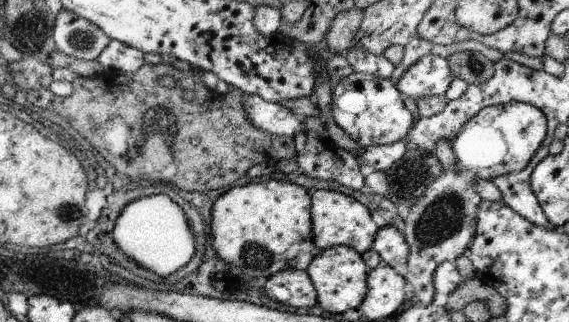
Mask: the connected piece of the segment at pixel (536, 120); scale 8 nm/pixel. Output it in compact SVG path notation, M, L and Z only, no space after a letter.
M522 102L489 106L464 125L461 133L450 141L455 163L443 171L425 189L421 198L410 207L404 237L410 248L407 275L413 287L414 302L427 306L435 295L435 271L441 263L466 253L476 238L483 199L474 188L477 179L495 181L512 172L528 168L549 135L547 115L536 106Z

